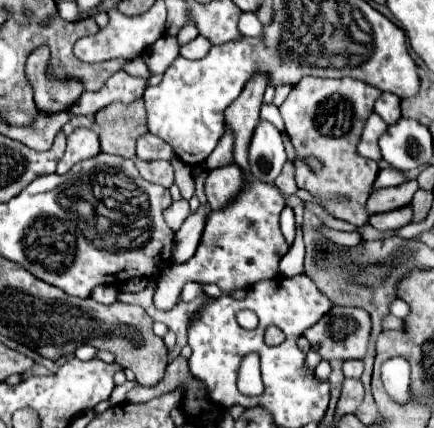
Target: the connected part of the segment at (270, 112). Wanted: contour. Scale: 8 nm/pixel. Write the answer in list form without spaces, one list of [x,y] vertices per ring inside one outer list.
[[[263,104],[261,106],[261,116],[265,116],[269,122],[273,122],[279,130],[283,130],[283,120],[279,116],[279,108],[275,104]]]

